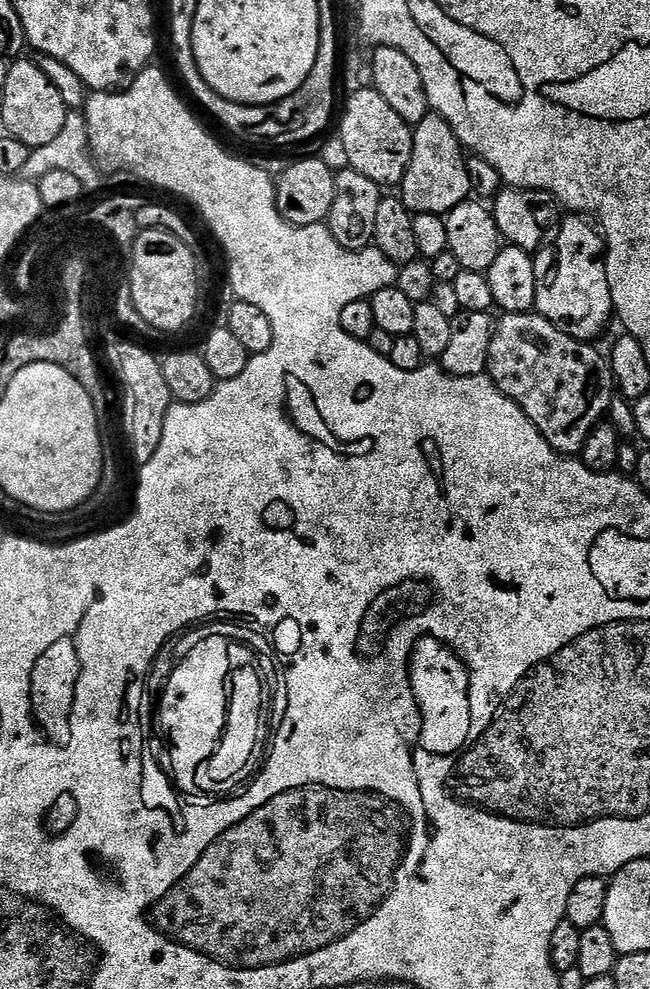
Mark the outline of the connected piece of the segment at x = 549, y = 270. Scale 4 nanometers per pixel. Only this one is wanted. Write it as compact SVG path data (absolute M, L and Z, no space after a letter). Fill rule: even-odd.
M568 212L564 216L552 244L541 245L533 255L534 310L575 340L591 343L614 316L613 296L605 270L607 248L603 233L585 215Z

